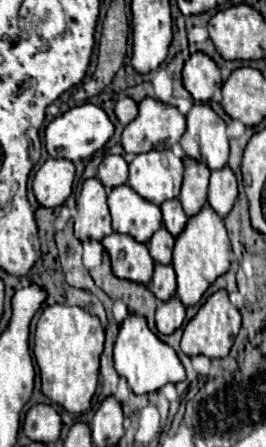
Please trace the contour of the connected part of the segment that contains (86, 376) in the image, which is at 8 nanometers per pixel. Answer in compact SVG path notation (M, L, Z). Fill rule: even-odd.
M66 304L46 306L38 320L34 338L34 356L40 368L44 394L56 404L64 406L68 412L76 414L86 412L98 386L102 346L104 346L104 326L100 324L98 316L78 306Z

